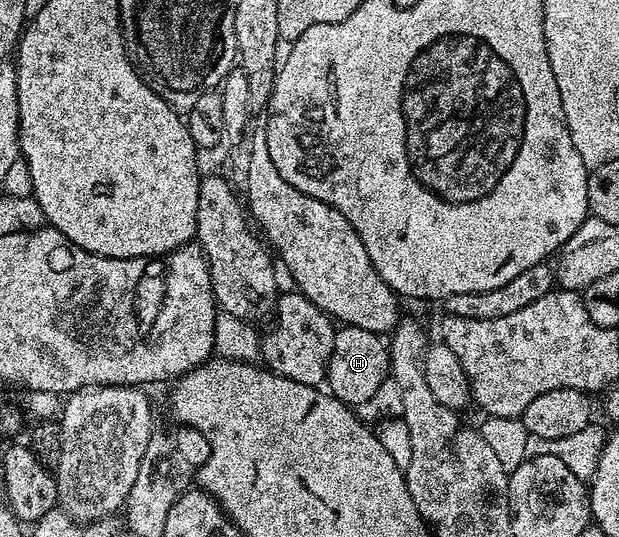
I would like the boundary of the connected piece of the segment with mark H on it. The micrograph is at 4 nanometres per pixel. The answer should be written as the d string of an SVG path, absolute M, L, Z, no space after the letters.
M344 325L334 335L334 351L328 360L327 392L349 407L357 407L373 398L382 383L390 377L389 342L374 331Z

